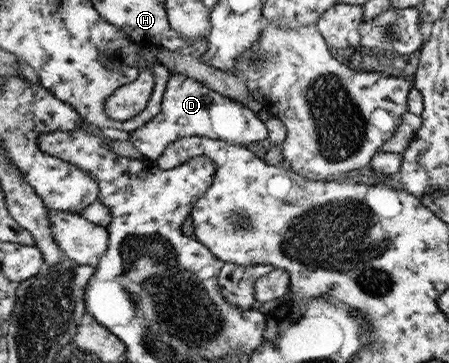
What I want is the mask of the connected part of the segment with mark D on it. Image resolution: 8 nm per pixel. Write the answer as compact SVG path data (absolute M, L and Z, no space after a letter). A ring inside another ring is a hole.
M174 74L170 78L170 82L168 82L167 92L162 102L162 112L152 118L151 121L148 121L146 125L142 125L139 129L130 132L129 141L140 151L140 154L143 154L144 158L149 161L155 161L163 156L163 152L168 145L190 135L220 139L245 146L250 142L260 142L260 140L267 138L267 128L265 122L258 118L258 114L251 107L244 106L243 103L220 95L218 92L212 91L207 84L188 78L185 74Z

